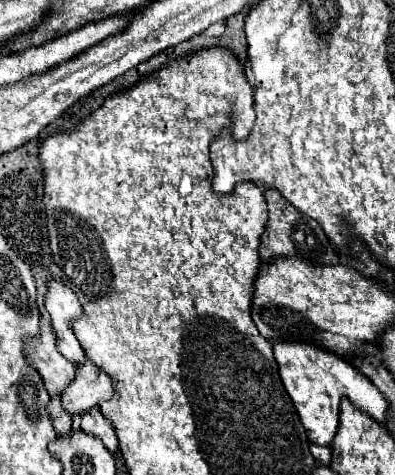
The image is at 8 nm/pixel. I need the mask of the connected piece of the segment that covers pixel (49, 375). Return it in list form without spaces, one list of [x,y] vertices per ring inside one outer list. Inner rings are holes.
[[[37,301],[40,311],[40,333],[37,341],[32,342],[27,339],[25,353],[29,357],[29,362],[37,371],[51,397],[58,395],[69,386],[75,379],[77,367],[65,359],[57,349],[57,335],[55,335],[50,324],[49,313],[41,309],[41,301]]]

